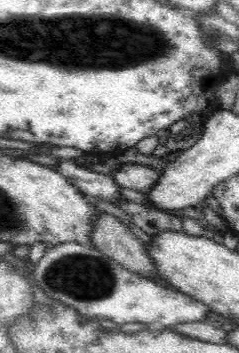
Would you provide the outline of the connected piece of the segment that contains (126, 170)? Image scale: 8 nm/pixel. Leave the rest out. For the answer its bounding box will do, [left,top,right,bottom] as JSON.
[113,162,161,194]

